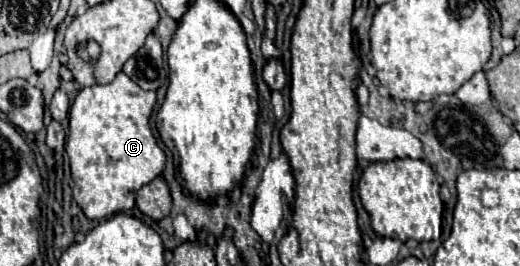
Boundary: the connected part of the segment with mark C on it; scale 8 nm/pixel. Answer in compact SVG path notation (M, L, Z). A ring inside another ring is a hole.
M150 34L146 38L146 44L124 64L122 72L110 82L110 84L96 84L90 88L82 88L70 108L70 134L66 142L66 154L70 158L70 170L74 180L74 200L90 220L102 220L120 212L126 212L134 208L136 192L152 182L156 176L162 174L166 154L158 146L156 138L150 130L150 114L156 104L156 92L146 90L158 90L166 82L166 66L164 66L164 54L160 40Z

